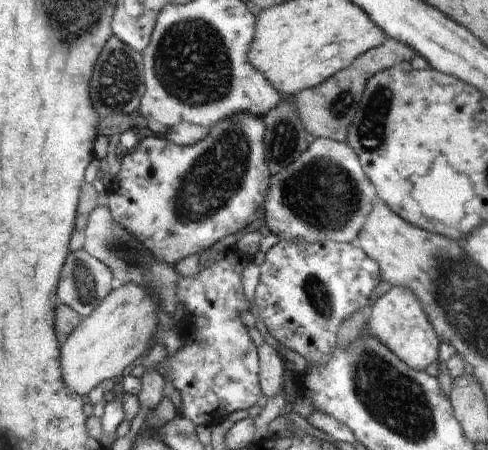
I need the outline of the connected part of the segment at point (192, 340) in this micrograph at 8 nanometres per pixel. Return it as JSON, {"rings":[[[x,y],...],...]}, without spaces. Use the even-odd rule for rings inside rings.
{"rings":[[[233,247],[226,250],[212,268],[200,269],[197,278],[179,275],[177,280],[177,299],[181,300],[181,305],[184,302],[189,313],[196,317],[196,328],[192,335],[185,336],[185,344],[178,350],[176,356],[170,357],[166,350],[165,354],[168,357],[161,363],[169,368],[163,373],[164,378],[172,380],[174,388],[181,394],[182,408],[178,415],[190,419],[196,426],[213,426],[236,411],[246,411],[250,406],[261,403],[257,347],[248,335],[247,326],[240,319],[240,312],[251,310],[252,306],[245,297],[241,281],[241,274],[246,265],[248,265],[248,254]]]}

